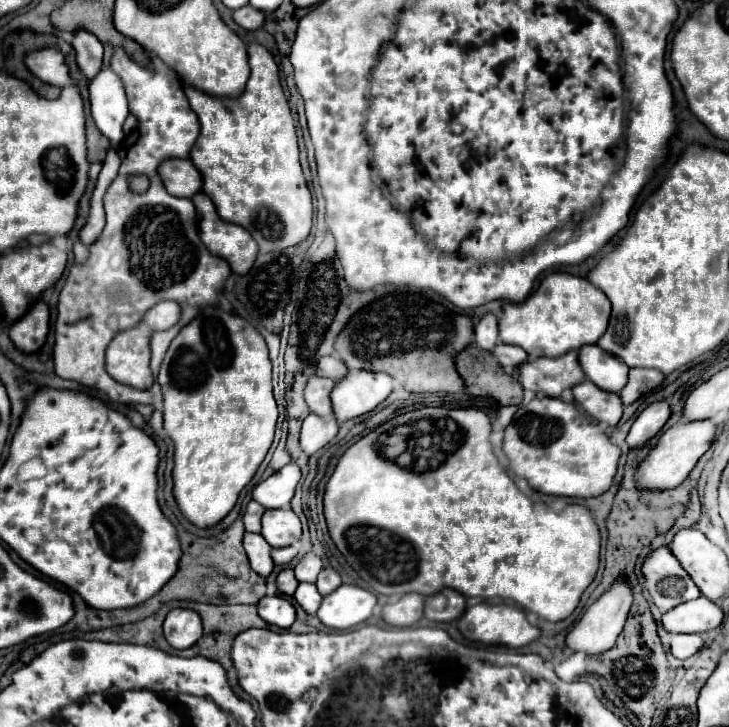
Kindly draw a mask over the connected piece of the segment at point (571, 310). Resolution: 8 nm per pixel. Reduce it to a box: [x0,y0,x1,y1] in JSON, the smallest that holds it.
[500,273,610,357]

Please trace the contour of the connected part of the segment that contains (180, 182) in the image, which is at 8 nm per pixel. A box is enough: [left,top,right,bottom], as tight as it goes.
[158,159,202,197]

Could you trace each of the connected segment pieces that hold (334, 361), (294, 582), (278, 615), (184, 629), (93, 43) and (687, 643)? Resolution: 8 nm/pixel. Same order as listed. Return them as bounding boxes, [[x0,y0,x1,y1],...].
[[316,355,348,381],[276,569,298,597],[258,595,296,629],[164,609,202,649],[72,29,102,79],[670,635,704,659]]

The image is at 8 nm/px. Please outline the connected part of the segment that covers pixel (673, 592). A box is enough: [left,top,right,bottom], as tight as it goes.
[642,547,700,611]

